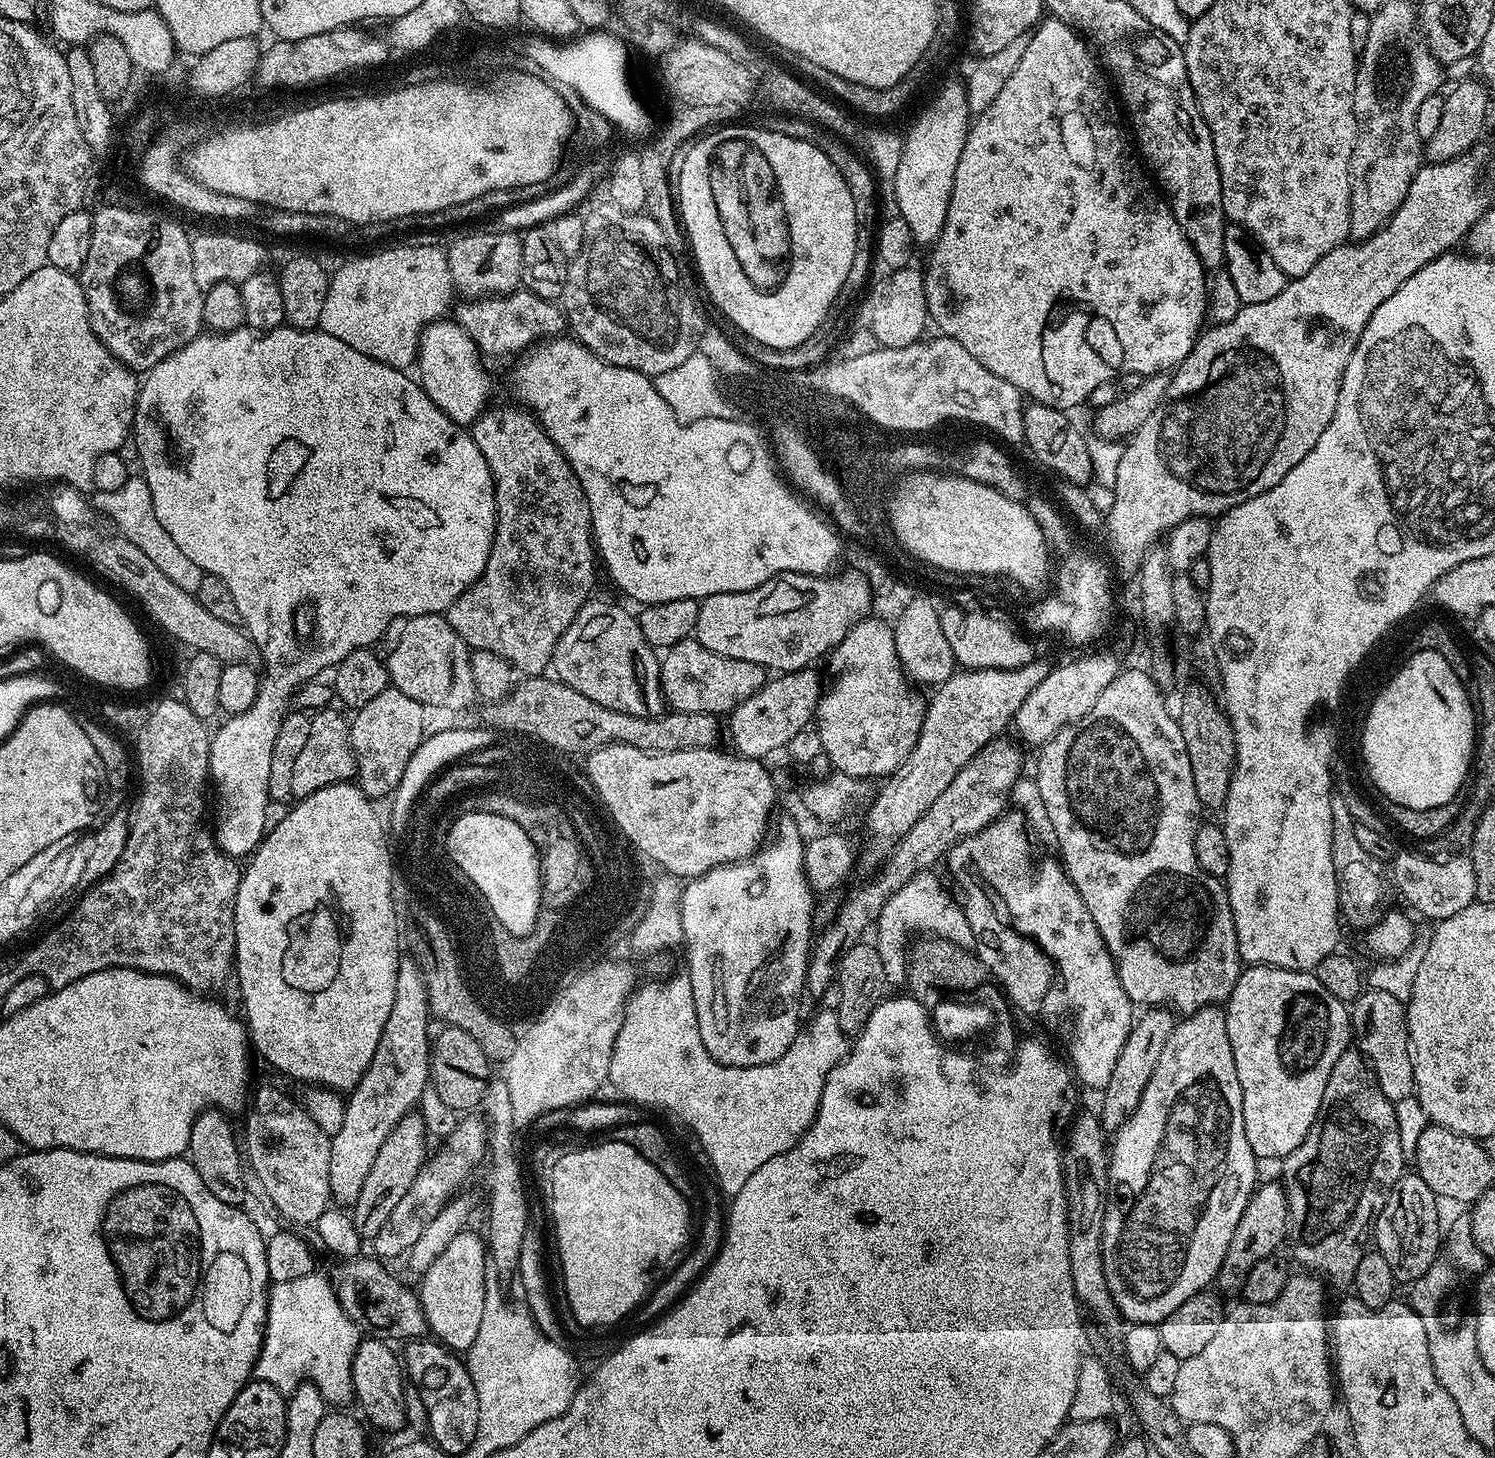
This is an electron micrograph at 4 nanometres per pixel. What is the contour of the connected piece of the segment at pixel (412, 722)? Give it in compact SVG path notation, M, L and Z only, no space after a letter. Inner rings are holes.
M393 686L355 711L349 725L351 746L356 758L358 787L369 799L388 798L395 793L402 774L406 774L406 762L414 758L414 750L424 741L424 713L423 704Z

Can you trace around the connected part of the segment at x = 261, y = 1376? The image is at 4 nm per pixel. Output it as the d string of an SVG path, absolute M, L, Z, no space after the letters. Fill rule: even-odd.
M313 1270L304 1277L273 1283L268 1289L268 1317L264 1323L264 1341L256 1359L255 1379L270 1382L270 1386L285 1394L291 1394L300 1383L308 1381L320 1391L325 1405L351 1405L354 1400L352 1363L361 1339L361 1329L348 1317L346 1310L342 1310L327 1275L319 1276L319 1271Z

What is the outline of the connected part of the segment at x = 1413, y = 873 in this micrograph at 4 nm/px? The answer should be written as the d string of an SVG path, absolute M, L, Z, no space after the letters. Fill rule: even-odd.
M1400 850L1390 861L1391 883L1400 884L1400 896L1409 904L1407 907L1417 917L1425 916L1432 920L1431 922L1454 918L1458 910L1466 910L1466 906L1477 901L1476 879L1471 859L1464 854L1448 854L1444 858L1445 860L1431 860L1420 852Z

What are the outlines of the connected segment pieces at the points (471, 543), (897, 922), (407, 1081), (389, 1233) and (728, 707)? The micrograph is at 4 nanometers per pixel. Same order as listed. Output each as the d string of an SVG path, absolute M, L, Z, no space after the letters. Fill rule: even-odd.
M245 326L233 332L195 336L186 346L158 362L158 366L149 368L139 385L131 435L140 462L139 471L150 486L150 498L154 498L154 514L166 534L174 538L178 550L182 550L194 566L226 582L262 664L264 660L256 705L229 715L225 719L228 721L210 736L208 775L215 785L214 796L216 792L214 835L217 846L226 856L251 857L266 835L270 754L274 754L274 738L278 738L278 730L290 711L288 695L294 695L299 684L314 679L319 672L335 669L346 654L359 648L372 648L383 637L392 619L447 613L448 605L486 570L496 533L496 495L490 466L486 466L486 458L482 458L482 450L478 450L471 431L451 420L419 383L407 375L407 371L375 361L341 339L319 330L281 326L257 334Z
M931 871L914 874L890 897L880 915L878 927L875 929L877 932L874 943L886 966L889 985L905 983L910 951L908 936L915 937L917 934L937 936L966 949L971 949L976 943L974 930L970 930L970 922L966 922L963 907L957 901L956 904L952 901L951 896L932 875ZM915 932L920 933L915 934Z
M404 974L402 982L394 986L394 1006L390 1010L390 1018L386 1018L378 1050L374 1050L374 1058L366 1074L362 1074L356 1087L347 1093L342 1130L331 1136L330 1190L333 1201L340 1206L356 1203L362 1182L366 1182L366 1174L370 1174L370 1165L378 1155L382 1142L389 1138L395 1124L416 1108L415 1104L424 1096L424 1088L426 1092L430 1084L430 1070L418 1070L416 986L406 982L408 974Z
M464 1118L460 1125L453 1130L448 1136L448 1142L444 1149L437 1156L429 1155L421 1166L420 1172L414 1178L413 1185L410 1186L409 1192L402 1195L399 1199L398 1206L390 1212L390 1218L386 1222L386 1226L382 1226L382 1230L378 1230L376 1236L371 1237L371 1251L375 1253L381 1261L389 1262L395 1256L403 1257L414 1246L414 1242L418 1242L418 1237L422 1235L422 1230L426 1230L426 1226L430 1226L430 1222L434 1222L434 1218L440 1216L440 1211L448 1205L448 1201L457 1195L458 1189L464 1182L464 1179L472 1172L472 1167L479 1162L480 1159L485 1159L488 1150L488 1130L483 1119L468 1120L472 1118Z
M695 638L678 642L660 660L660 689L665 705L673 712L730 714L765 683L766 670L762 666L738 658L722 658L722 654L706 650Z

